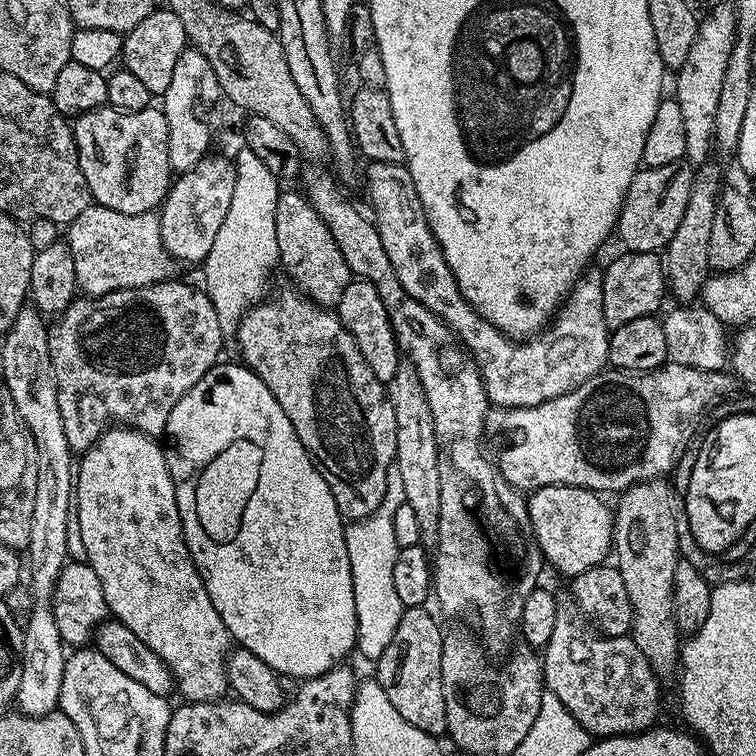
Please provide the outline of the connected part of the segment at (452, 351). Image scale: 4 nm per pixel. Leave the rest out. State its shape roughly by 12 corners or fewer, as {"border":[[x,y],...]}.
{"border":[[302,172],[426,390],[442,510],[434,600],[517,631],[546,561],[484,449],[490,401],[446,322],[402,290],[371,219]]}

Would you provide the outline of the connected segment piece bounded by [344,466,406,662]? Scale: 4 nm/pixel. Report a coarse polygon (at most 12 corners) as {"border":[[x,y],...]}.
{"border":[[394,466],[374,514],[345,527],[356,646],[386,654],[404,603],[394,587],[394,514],[406,498]]}

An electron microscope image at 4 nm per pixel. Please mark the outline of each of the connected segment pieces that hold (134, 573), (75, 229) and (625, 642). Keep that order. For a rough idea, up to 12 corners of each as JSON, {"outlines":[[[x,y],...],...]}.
{"outlines":[[[109,427],[74,510],[109,613],[197,704],[230,637],[161,441]],[[94,202],[67,225],[88,298],[167,280],[155,211]],[[557,603],[545,689],[589,737],[657,723],[661,681],[628,636]]]}

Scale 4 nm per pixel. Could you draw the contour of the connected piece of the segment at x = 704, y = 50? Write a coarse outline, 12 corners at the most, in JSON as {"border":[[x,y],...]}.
{"border":[[736,10],[699,21],[675,73],[686,160],[714,152],[714,114],[736,41]]}

